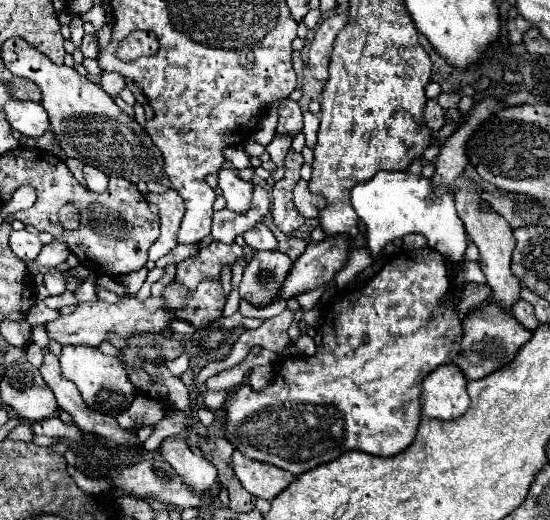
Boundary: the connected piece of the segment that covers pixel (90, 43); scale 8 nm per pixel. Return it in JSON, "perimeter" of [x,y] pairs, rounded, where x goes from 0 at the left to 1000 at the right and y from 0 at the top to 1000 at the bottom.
{"perimeter":[[[153,67],[145,98],[149,98],[153,110],[175,113],[175,106],[178,106],[178,71],[175,67]]]}

